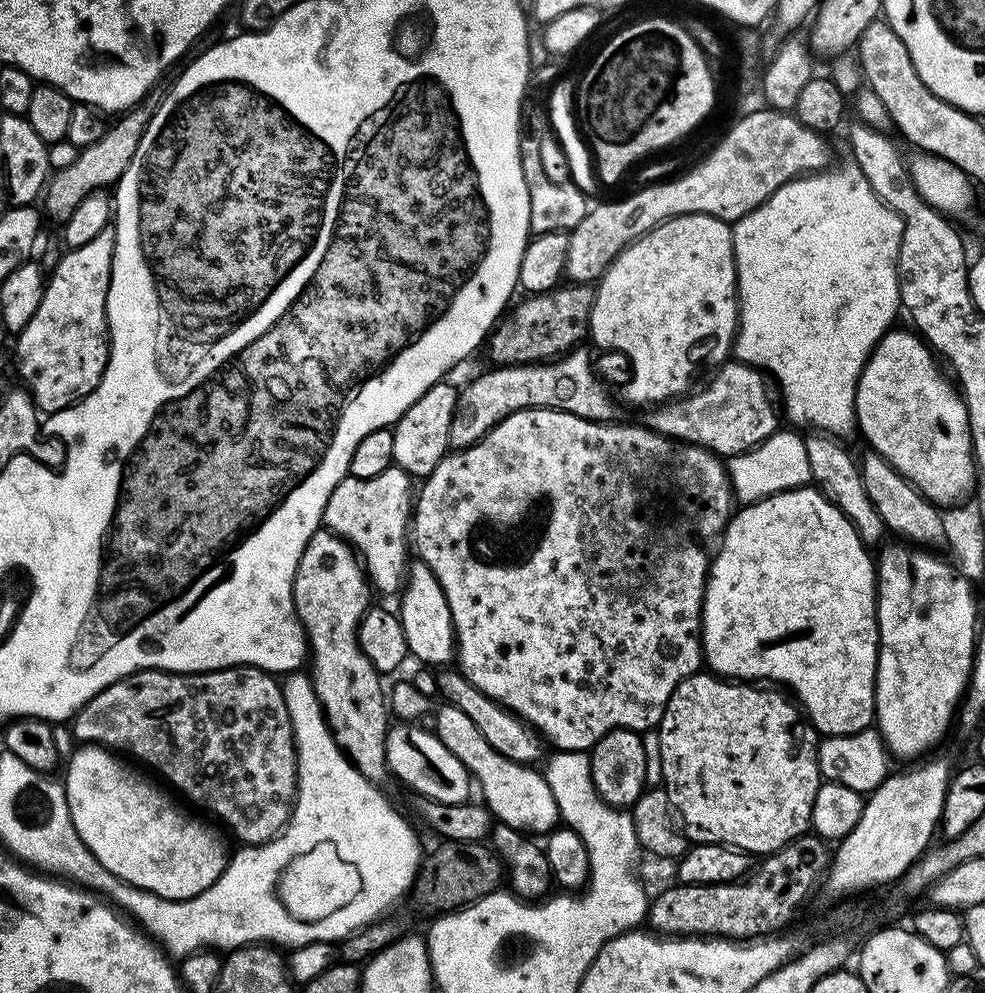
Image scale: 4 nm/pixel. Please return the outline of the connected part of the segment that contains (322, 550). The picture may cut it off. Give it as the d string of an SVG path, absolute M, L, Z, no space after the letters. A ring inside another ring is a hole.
M317 530L308 539L306 550L302 550L302 558L296 567L296 577L292 583L292 597L296 607L296 616L304 626L304 635L308 638L310 649L310 679L312 689L324 711L324 719L332 730L336 745L351 762L366 777L371 784L384 786L390 771L387 762L387 736L390 729L390 707L386 699L386 688L380 685L381 673L362 654L360 643L356 641L356 631L360 620L370 607L368 601L370 580L362 567L362 561L351 544L341 540L339 536L327 530Z

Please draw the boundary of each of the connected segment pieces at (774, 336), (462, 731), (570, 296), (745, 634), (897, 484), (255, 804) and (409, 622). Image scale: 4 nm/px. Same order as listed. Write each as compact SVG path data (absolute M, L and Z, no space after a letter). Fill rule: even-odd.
M855 162L821 170L815 174L805 174L789 184L784 184L765 204L760 204L753 212L735 221L732 229L732 253L736 255L736 290L738 293L738 327L734 341L734 356L739 363L750 364L757 370L763 370L769 377L780 383L780 392L784 395L786 412L812 412L812 416L824 416L815 431L831 434L836 438L845 438L857 431L856 423L856 384L860 380L860 371L864 369L868 356L885 332L893 327L892 319L896 311L901 311L900 283L896 273L896 259L900 253L900 243L904 233L904 221L897 212L890 210L876 196L876 189L864 176Z
M445 703L440 708L432 726L433 731L440 742L465 764L471 777L476 782L478 780L484 796L483 803L493 817L499 823L526 834L544 836L553 831L559 825L560 811L543 773L531 765L514 763L504 755L498 754L462 710Z
M568 282L551 292L525 295L525 300L516 309L513 307L491 333L486 344L491 363L496 366L539 364L573 351L579 345L576 343L589 335L588 315L595 297L593 285L588 282Z
M805 486L802 488L788 489L784 492L777 492L772 496L768 496L762 500L755 500L753 504L744 504L743 507L733 515L729 520L727 528L722 533L722 539L719 541L720 549L714 552L710 560L710 567L708 569L708 584L704 587L704 615L702 617L702 647L704 649L704 660L707 667L711 669L715 675L721 678L727 678L733 682L772 682L768 680L777 680L778 683L784 684L792 688L796 694L795 699L803 708L809 723L812 724L817 733L827 736L846 736L850 733L858 733L865 731L875 719L874 715L874 688L876 684L876 666L879 662L879 622L876 614L876 594L878 591L878 572L874 567L874 560L868 557L869 549L865 543L860 539L859 534L855 530L855 526L840 511L839 507L832 503L828 497L824 496L819 489L812 486Z
M868 450L865 453L864 461L861 459L858 464L861 480L866 494L884 522L885 529L889 533L897 532L901 541L912 546L943 545L945 539L941 509L931 500L927 500L908 479L900 476L898 470L891 468L876 452Z
M251 666L213 672L159 672L148 668L114 682L82 706L71 721L81 745L103 746L117 754L129 752L165 776L186 799L217 816L244 846L267 844L279 836L296 803L296 740L292 737L281 681Z
M422 562L414 564L407 569L404 587L398 596L398 601L400 600L398 615L402 622L402 630L406 634L408 651L413 657L417 656L421 660L421 665L444 666L454 656L450 606L446 602L446 594L435 574Z

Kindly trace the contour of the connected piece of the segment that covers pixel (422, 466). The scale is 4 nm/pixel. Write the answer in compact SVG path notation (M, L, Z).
M441 382L430 386L430 390L426 390L426 394L422 394L422 398L418 398L418 402L414 402L414 406L410 406L410 410L406 410L402 414L402 418L396 421L392 428L392 437L394 438L392 463L395 467L407 472L413 478L427 478L438 466L438 462L442 462L442 458L448 455L450 451L448 446L450 418L454 418L456 394L457 389L455 387L451 388L448 382Z

